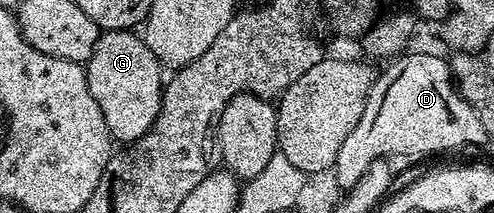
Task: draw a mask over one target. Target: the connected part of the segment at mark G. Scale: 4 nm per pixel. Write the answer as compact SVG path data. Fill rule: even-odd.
M133 29L99 33L96 48L92 48L92 56L84 63L88 92L92 92L100 112L104 112L111 139L122 142L118 144L129 144L148 133L162 103L164 67L148 48L145 37L137 38L134 33Z

